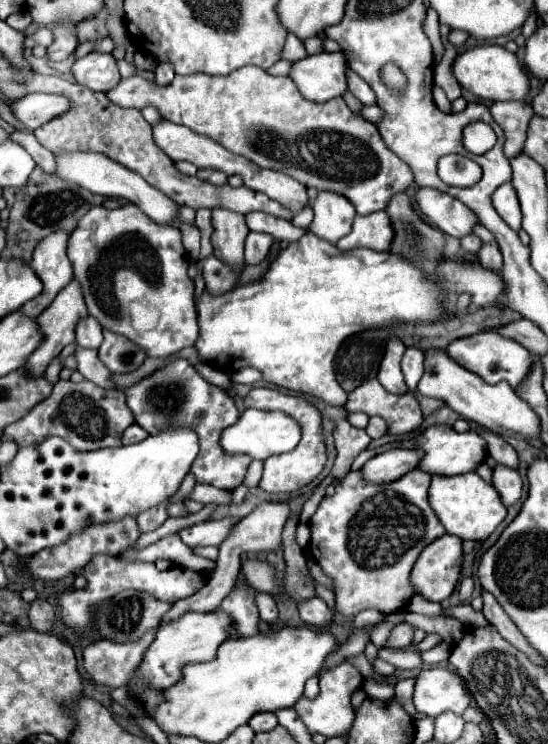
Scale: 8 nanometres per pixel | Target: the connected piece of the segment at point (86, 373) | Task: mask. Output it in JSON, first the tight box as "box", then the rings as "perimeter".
{"box":[75,347,115,389],"perimeter":[[[77,347],[75,357],[77,357],[77,363],[79,363],[79,373],[87,381],[93,381],[95,385],[99,385],[103,389],[115,389],[115,383],[111,381],[111,371],[99,361],[97,351]]]}

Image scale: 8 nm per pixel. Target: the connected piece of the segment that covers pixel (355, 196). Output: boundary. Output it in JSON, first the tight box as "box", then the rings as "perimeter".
{"box":[107,67,415,215],"perimeter":[[[241,67],[225,77],[213,77],[207,73],[177,75],[167,87],[159,87],[157,83],[149,83],[139,75],[131,75],[127,79],[121,79],[117,87],[107,91],[107,97],[119,107],[133,109],[143,109],[151,103],[159,109],[163,119],[187,125],[195,133],[215,139],[231,153],[243,155],[259,167],[283,171],[305,187],[329,189],[347,197],[355,205],[359,215],[369,215],[373,211],[385,209],[393,193],[397,195],[403,189],[407,191],[415,183],[411,167],[385,145],[381,133],[377,131],[377,125],[353,113],[341,97],[335,97],[327,103],[305,101],[293,81],[289,81],[289,77],[271,77],[261,67]]]}

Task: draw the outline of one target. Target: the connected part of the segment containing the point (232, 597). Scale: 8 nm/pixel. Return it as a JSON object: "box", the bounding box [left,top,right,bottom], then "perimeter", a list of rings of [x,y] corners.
{"box":[219,585,259,637],"perimeter":[[[235,585],[219,609],[233,617],[231,637],[255,635],[259,631],[259,627],[257,627],[259,611],[257,611],[257,605],[253,599],[253,591],[245,589],[243,585]]]}

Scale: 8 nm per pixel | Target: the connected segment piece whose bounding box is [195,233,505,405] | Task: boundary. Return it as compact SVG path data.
M307 233L301 241L289 243L281 251L279 259L267 269L261 281L237 287L221 297L209 297L209 293L199 297L197 313L201 331L195 349L203 361L227 373L235 373L243 367L255 367L265 375L265 381L273 385L313 395L329 405L345 405L347 393L337 383L333 361L337 349L347 337L367 329L391 327L393 323L435 323L449 315L451 309L457 309L457 297L463 293L471 295L469 305L473 305L473 309L487 307L505 295L505 281L501 273L487 269L481 263L457 257L443 257L435 273L425 275L403 255L371 249L341 251L333 243Z

